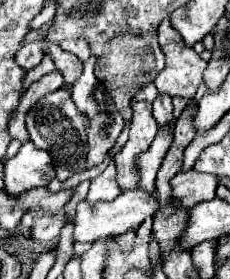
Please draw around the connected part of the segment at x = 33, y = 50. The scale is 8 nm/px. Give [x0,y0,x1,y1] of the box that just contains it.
[16,40,44,70]

